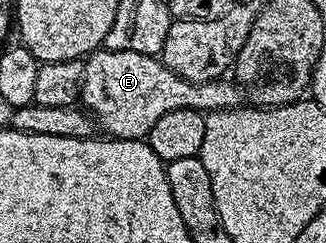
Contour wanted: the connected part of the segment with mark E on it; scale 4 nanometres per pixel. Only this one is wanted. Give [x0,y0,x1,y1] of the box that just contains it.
[81,49,243,140]

